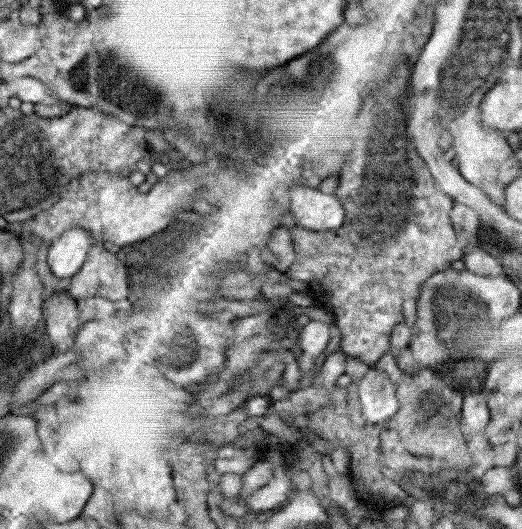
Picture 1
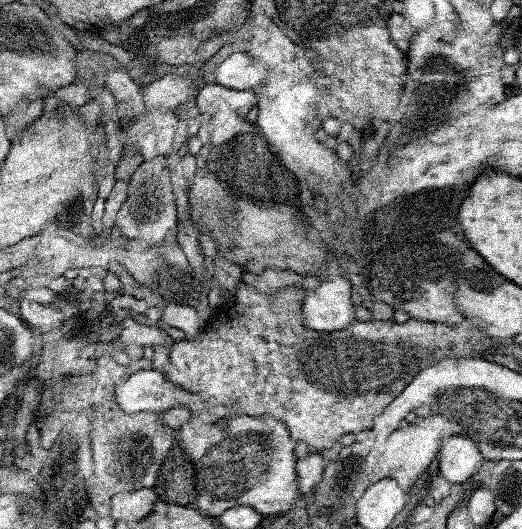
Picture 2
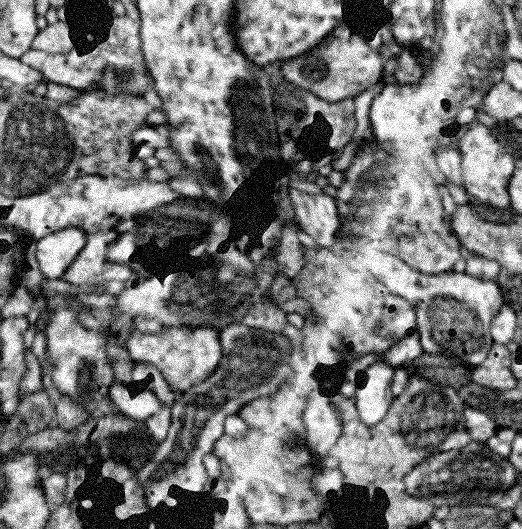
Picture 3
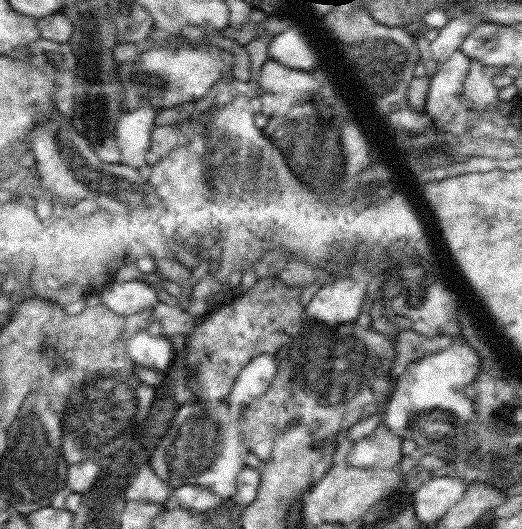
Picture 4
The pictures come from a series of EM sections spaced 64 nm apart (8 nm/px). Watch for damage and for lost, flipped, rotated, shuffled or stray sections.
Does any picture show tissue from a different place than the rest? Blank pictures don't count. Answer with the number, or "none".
none

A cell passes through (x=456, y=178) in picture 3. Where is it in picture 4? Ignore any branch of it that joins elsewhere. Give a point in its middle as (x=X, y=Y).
(x=382, y=449)

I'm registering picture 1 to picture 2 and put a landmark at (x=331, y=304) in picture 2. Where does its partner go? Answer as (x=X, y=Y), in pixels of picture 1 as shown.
(x=315, y=207)

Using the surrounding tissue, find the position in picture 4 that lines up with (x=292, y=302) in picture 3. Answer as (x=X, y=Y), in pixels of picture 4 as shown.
(x=251, y=271)

